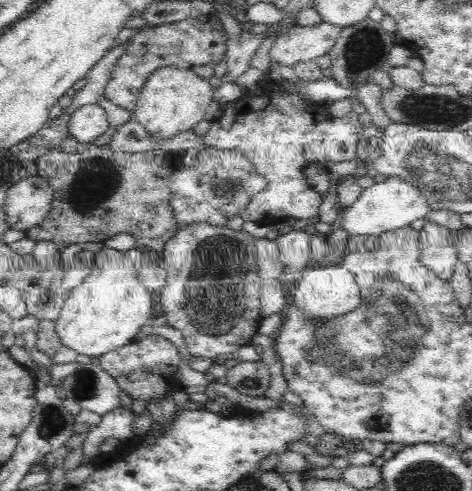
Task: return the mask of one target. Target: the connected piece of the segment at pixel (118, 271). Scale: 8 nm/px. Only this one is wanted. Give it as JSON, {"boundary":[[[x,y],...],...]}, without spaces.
{"boundary":[[[103,247],[95,252],[90,274],[66,296],[61,316],[55,322],[62,345],[73,348],[78,354],[93,357],[134,342],[134,338],[142,330],[142,326],[151,322],[152,304],[156,300],[155,294],[139,278],[138,262],[142,258],[144,258],[144,254],[139,247],[128,251]]]}

